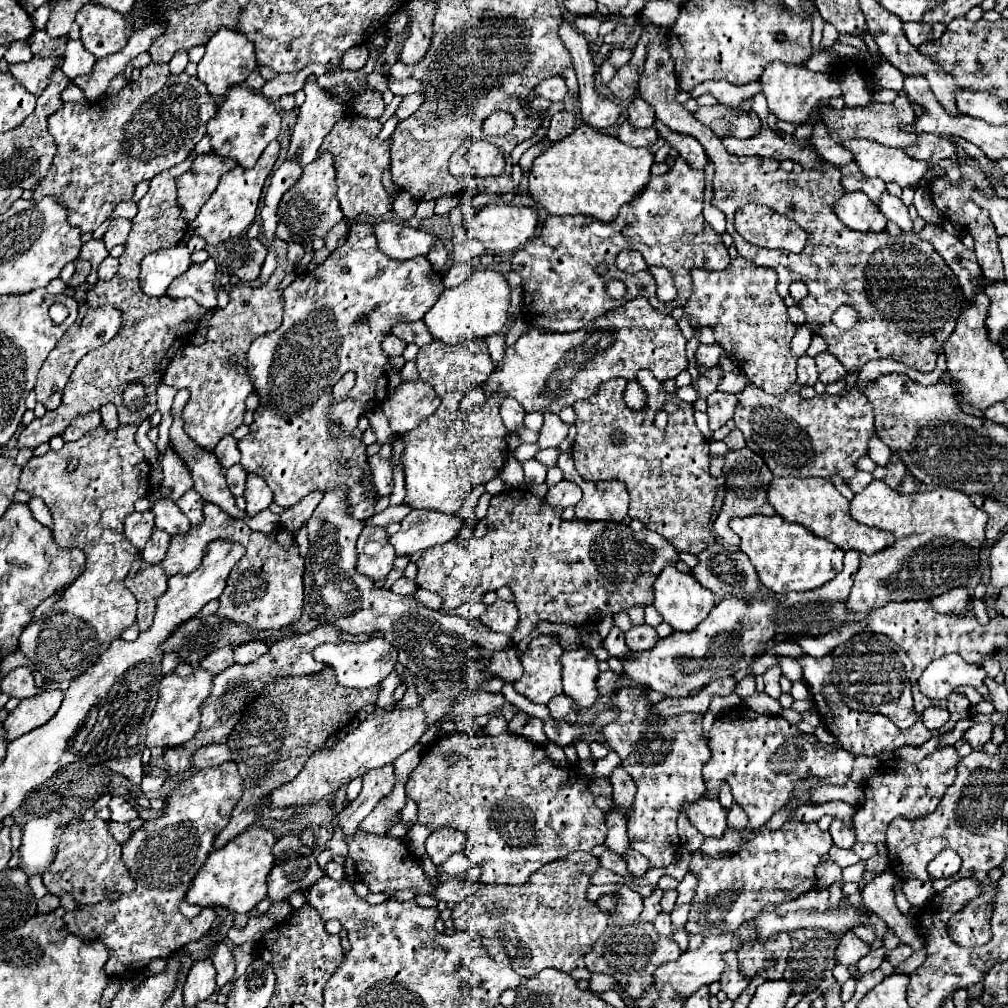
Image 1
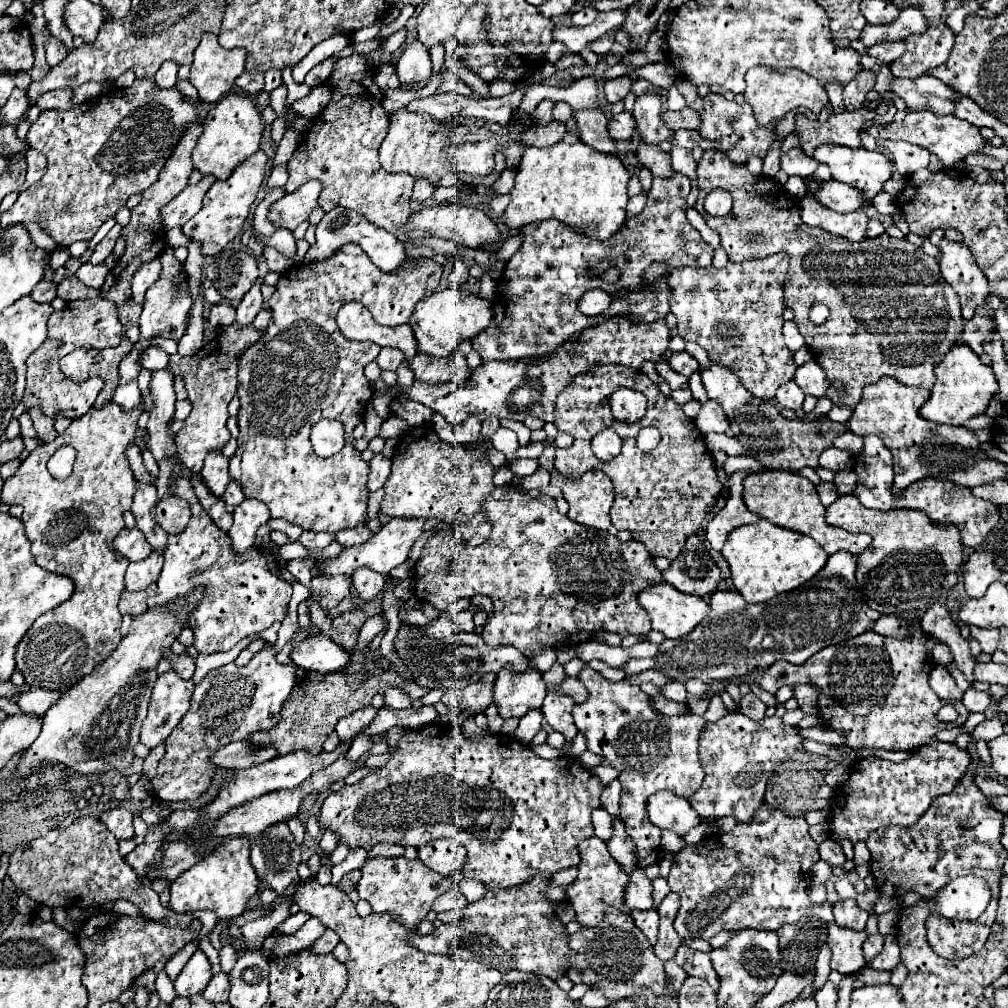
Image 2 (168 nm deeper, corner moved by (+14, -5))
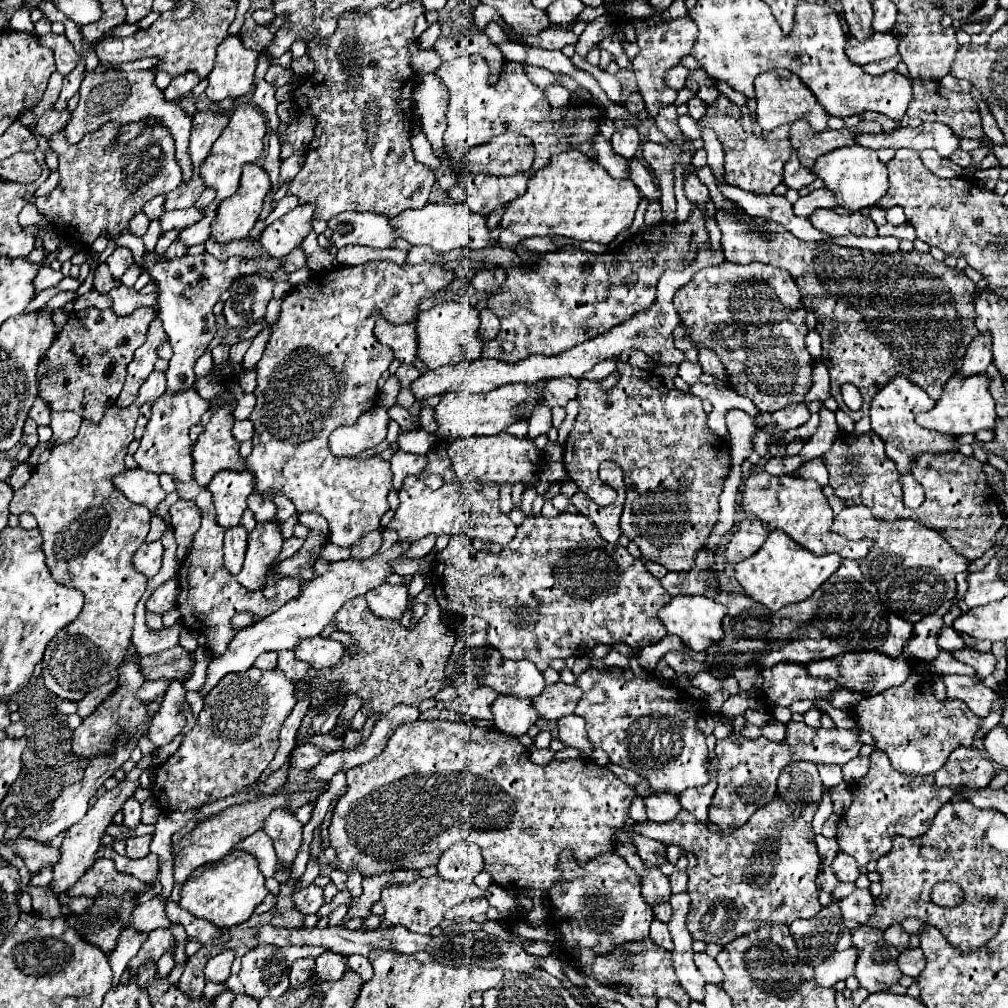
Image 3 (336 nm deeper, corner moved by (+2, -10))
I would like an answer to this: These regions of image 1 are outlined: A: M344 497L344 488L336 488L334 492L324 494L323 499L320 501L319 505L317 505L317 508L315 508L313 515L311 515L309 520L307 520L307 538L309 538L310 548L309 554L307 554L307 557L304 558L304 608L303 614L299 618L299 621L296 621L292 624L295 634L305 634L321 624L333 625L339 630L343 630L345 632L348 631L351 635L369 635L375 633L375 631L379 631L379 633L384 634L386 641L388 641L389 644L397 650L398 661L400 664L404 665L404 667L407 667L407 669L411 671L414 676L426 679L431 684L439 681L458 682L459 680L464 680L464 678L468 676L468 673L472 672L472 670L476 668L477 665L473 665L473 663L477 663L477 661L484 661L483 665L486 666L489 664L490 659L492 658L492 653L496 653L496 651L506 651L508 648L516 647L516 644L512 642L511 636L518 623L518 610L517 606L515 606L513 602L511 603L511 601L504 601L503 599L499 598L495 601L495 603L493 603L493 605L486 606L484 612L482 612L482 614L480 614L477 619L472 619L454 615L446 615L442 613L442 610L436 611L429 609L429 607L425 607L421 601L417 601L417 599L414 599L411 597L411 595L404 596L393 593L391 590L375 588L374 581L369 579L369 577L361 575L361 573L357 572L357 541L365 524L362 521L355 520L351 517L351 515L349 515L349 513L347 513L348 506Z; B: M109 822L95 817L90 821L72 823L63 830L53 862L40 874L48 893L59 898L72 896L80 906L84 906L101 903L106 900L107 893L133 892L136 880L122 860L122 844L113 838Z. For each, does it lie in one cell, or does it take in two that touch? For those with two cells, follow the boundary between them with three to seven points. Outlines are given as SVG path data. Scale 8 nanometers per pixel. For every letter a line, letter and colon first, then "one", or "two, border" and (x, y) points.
A: two, border (476, 619), (491, 630), (503, 632), (510, 637)
B: one

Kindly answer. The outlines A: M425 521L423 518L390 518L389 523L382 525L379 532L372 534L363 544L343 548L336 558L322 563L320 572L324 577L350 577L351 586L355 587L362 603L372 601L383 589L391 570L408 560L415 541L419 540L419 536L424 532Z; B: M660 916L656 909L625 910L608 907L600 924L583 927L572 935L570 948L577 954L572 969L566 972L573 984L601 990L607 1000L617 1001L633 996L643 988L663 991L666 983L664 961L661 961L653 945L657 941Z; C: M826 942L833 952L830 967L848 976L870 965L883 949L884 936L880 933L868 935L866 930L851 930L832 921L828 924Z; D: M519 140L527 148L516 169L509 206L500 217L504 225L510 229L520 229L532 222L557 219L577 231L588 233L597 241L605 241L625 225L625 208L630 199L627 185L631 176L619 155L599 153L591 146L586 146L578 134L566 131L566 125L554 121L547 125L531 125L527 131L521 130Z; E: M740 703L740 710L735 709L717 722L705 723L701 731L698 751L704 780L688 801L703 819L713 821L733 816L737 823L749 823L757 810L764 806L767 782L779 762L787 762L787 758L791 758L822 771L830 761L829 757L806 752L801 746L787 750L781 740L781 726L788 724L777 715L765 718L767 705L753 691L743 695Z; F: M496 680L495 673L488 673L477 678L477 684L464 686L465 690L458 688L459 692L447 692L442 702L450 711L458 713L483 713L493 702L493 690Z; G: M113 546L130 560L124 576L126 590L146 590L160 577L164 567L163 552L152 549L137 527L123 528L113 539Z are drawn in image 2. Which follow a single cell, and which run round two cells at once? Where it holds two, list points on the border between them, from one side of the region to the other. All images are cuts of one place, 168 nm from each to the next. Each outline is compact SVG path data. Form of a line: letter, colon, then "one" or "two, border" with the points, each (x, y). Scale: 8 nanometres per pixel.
A: two, border (351, 577), (351, 574), (360, 565), (365, 565), (386, 577)
B: two, border (628, 910), (627, 913), (632, 919), (633, 924), (652, 945)
C: two, border (868, 935), (861, 945), (866, 964)
D: two, border (565, 130), (563, 135), (552, 146), (530, 146), (527, 148)
E: two, border (738, 710), (754, 720), (760, 720), (764, 717)
F: one
G: two, border (152, 549), (143, 559), (130, 562)

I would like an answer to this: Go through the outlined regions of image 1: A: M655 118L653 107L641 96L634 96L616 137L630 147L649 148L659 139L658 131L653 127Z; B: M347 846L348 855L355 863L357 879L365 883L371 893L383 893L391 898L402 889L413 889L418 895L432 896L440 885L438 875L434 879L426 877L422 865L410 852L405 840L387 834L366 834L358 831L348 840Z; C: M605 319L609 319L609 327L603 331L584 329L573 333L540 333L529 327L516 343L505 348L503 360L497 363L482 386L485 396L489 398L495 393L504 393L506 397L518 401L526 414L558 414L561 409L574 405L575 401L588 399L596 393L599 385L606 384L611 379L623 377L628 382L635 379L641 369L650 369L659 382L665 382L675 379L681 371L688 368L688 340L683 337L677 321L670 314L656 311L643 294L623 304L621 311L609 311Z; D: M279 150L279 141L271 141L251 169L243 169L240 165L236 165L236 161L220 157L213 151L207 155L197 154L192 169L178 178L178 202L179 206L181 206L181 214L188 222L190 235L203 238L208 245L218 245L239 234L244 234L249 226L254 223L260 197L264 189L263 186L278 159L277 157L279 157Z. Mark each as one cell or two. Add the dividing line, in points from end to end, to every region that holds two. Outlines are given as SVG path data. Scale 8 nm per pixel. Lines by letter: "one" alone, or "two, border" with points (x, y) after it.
A: two, border (624, 119), (635, 127), (652, 127)
B: one
C: one
D: two, border (236, 166), (228, 170), (220, 178), (213, 192), (196, 216), (188, 222)

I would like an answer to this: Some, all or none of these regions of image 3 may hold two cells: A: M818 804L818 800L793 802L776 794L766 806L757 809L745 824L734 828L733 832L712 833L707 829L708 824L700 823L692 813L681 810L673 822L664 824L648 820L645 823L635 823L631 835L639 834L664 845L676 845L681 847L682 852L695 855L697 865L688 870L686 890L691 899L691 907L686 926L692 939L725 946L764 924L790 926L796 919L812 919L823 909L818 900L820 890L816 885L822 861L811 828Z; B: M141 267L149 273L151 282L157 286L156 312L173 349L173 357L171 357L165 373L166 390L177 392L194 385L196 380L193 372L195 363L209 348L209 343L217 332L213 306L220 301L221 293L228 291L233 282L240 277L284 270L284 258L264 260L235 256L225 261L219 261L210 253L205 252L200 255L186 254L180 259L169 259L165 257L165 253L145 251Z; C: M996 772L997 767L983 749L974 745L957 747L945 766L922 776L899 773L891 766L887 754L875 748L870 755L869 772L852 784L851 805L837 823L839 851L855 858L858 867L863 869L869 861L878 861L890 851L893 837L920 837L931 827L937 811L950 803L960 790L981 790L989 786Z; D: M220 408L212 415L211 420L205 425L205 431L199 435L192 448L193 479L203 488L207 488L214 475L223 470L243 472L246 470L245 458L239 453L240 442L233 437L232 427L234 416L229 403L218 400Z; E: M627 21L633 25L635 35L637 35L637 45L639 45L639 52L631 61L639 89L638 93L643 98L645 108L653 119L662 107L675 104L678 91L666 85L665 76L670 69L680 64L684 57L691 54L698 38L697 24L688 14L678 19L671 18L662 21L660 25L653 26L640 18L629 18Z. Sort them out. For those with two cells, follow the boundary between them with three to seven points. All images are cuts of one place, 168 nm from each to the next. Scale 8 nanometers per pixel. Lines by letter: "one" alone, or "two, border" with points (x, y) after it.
A: one
B: one
C: one
D: one
E: one

